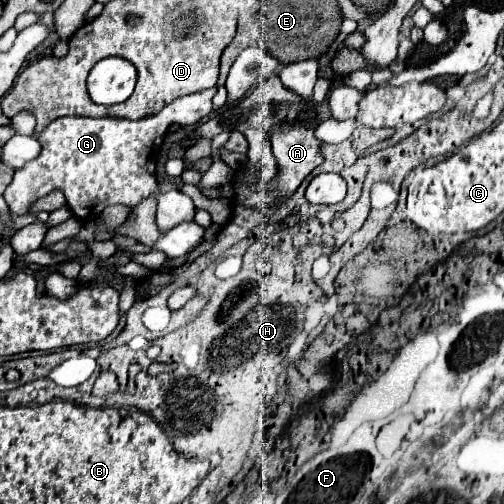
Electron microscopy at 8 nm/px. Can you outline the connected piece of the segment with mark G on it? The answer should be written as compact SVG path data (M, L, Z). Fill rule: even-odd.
M211 88L177 98L159 114L139 120L113 116L61 116L51 120L51 124L47 124L37 136L41 142L41 154L13 174L13 180L3 194L11 214L27 214L37 198L43 198L51 190L59 188L67 198L67 206L73 216L81 222L95 220L103 208L111 204L127 204L133 208L149 194L157 194L157 226L161 232L169 232L173 226L183 222L193 222L195 204L189 196L179 190L159 192L155 180L155 156L171 124L181 122L183 126L193 126L211 114L211 98L215 94L217 88Z

